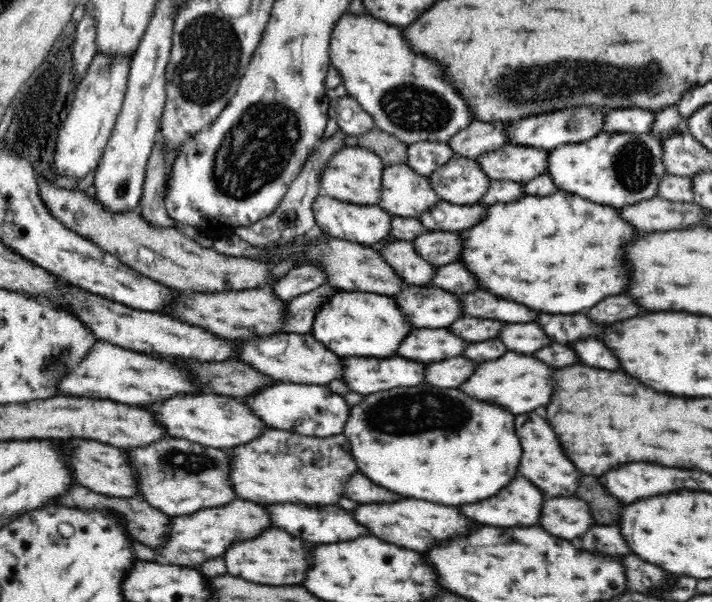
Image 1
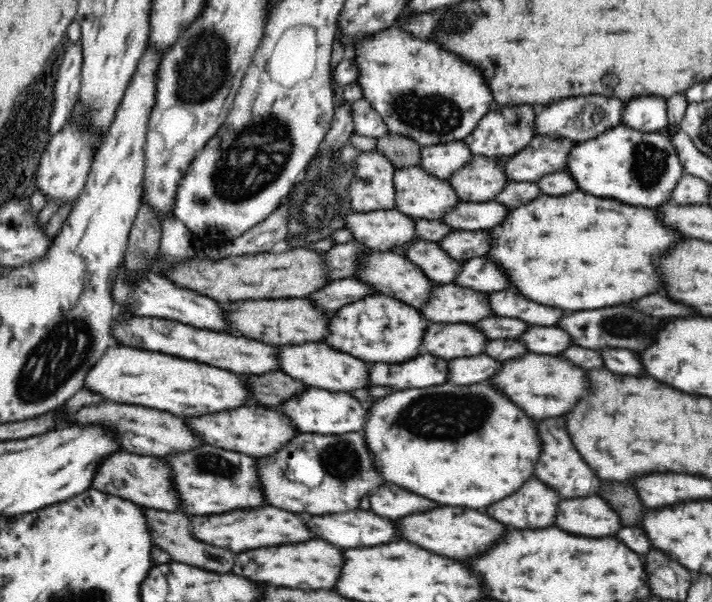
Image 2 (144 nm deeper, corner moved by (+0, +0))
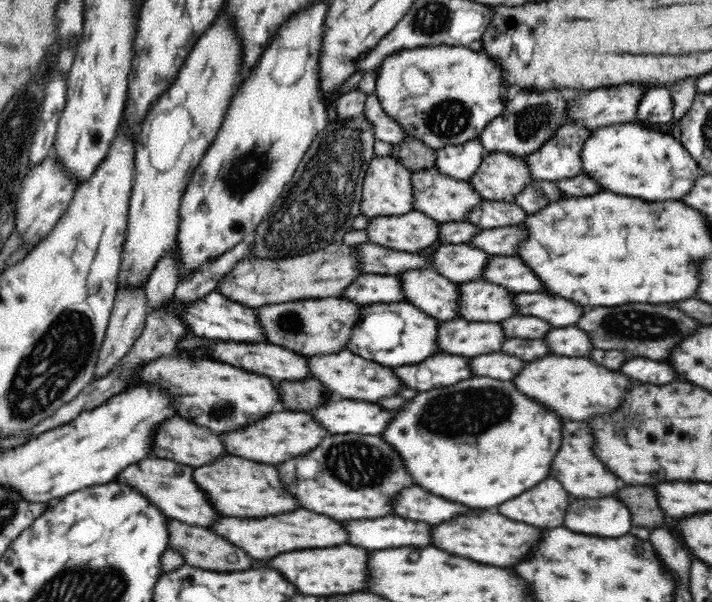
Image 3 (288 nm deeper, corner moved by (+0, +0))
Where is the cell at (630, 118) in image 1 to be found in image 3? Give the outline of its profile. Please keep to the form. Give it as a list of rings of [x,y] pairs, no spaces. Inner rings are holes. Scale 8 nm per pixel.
[[[652,88],[638,106],[636,122],[642,126],[664,128],[672,124],[674,118],[674,100],[668,88]]]

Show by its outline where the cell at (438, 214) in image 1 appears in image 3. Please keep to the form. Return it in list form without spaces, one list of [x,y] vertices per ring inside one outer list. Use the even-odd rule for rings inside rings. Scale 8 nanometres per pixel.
[[[482,202],[476,210],[470,212],[466,222],[476,224],[484,230],[488,228],[506,228],[506,226],[522,226],[530,212],[520,208],[518,204],[508,202]]]

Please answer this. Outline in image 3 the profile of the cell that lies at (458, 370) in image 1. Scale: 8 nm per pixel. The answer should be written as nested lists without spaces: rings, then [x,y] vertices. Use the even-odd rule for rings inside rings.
[[[496,352],[496,354],[482,354],[476,358],[470,358],[470,366],[474,376],[484,376],[484,378],[496,378],[496,380],[504,380],[504,382],[514,382],[516,376],[520,376],[520,372],[524,370],[524,366],[528,362],[510,356],[506,352]]]

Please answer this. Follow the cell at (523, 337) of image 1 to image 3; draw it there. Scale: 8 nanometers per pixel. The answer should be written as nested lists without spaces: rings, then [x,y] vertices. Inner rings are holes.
[[[576,326],[568,328],[554,328],[544,336],[544,342],[548,342],[550,352],[554,356],[572,356],[572,358],[590,358],[596,350],[588,332],[580,330]]]

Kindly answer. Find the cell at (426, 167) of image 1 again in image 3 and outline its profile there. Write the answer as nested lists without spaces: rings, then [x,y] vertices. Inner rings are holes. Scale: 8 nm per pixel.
[[[472,140],[462,146],[446,146],[436,150],[436,170],[446,176],[470,182],[486,154],[488,152],[480,140]]]

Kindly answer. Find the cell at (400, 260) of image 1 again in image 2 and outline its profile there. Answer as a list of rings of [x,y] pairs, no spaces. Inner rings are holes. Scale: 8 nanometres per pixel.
[[[416,240],[408,246],[406,250],[406,258],[420,266],[424,270],[424,274],[434,280],[440,286],[448,286],[454,284],[454,280],[460,276],[462,266],[466,264],[464,260],[456,260],[450,258],[438,242],[424,242],[424,240]]]

